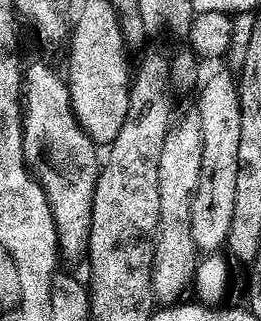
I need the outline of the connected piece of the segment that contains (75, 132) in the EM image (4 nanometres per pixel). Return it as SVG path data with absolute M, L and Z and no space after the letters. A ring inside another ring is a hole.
M45 64L28 65L23 78L23 154L41 189L47 194L57 227L57 247L62 261L77 264L89 251L93 191L99 171L98 145L79 126L71 106L64 75Z

